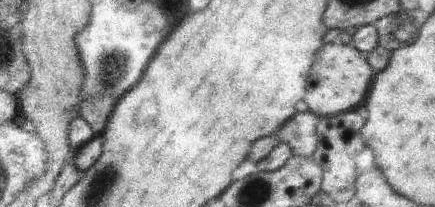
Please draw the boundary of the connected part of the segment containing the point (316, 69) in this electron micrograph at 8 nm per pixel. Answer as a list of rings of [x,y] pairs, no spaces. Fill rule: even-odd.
[[[324,44],[320,48],[320,54],[316,54],[316,62],[310,70],[312,90],[308,90],[306,94],[306,104],[312,114],[332,116],[332,114],[346,112],[362,104],[362,100],[368,94],[372,74],[374,74],[370,64],[362,56],[365,58],[359,50],[346,44]]]

